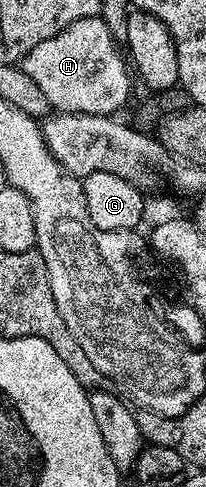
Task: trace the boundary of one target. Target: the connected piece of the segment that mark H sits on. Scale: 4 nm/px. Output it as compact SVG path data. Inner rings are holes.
M100 16L76 20L56 36L36 44L20 65L48 96L48 104L64 114L114 116L130 98L128 58Z

